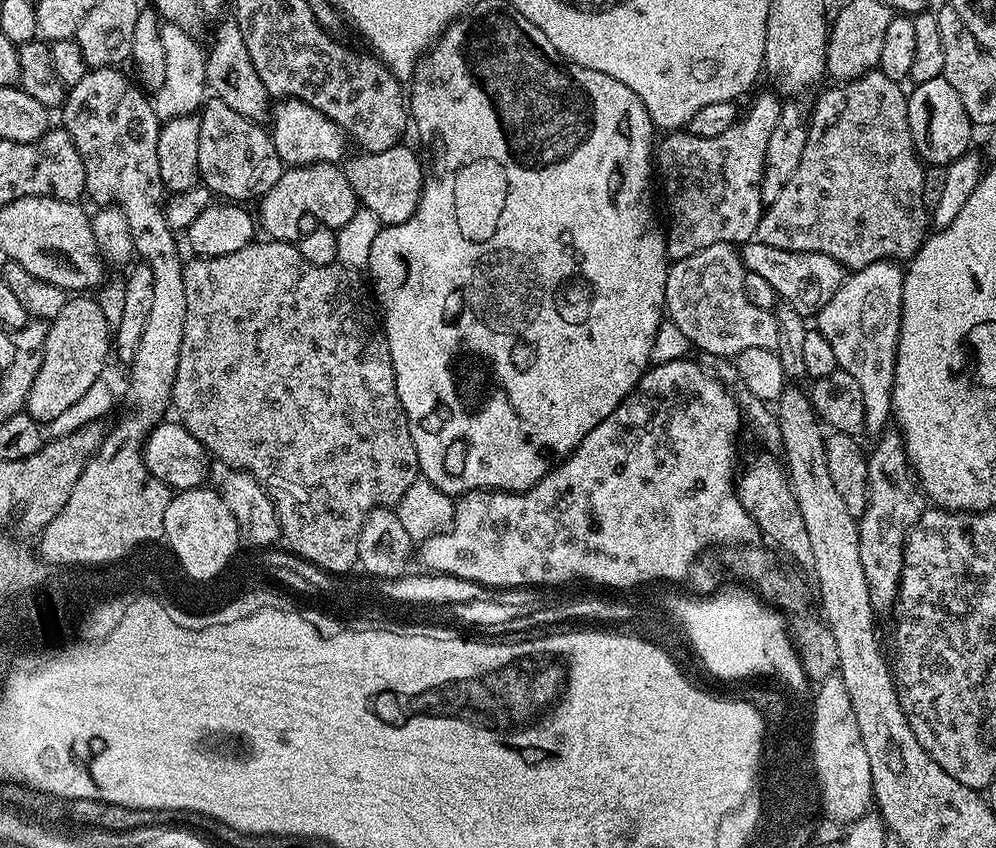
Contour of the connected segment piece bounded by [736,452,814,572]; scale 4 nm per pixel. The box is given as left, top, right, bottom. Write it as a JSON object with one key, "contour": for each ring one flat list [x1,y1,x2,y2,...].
{"contour":[[758,452,745,468,740,480,737,479,737,496,742,502,743,508,750,514,755,522,757,529,764,533,773,541,770,541,777,549,783,550,783,553,797,567,803,571,813,571,814,552,811,549,810,534,807,533,806,522,803,521,802,512,798,509,797,499,794,498,792,485,788,481,787,473,779,459,770,453]]}

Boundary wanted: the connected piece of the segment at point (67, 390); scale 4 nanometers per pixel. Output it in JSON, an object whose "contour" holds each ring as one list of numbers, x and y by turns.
{"contour":[[76,294,68,299,66,306,62,306,62,314,58,314,48,324,46,334,46,346,44,347,44,357,42,366,38,366,38,374,34,378,34,386,30,386,30,394,26,411,28,415,39,420,41,425,51,424,58,414,63,414,65,410,70,410,90,386,94,386,96,380,105,375,104,363,110,360,110,325,106,322,106,314,102,314,102,306,99,299,93,298,88,294]]}

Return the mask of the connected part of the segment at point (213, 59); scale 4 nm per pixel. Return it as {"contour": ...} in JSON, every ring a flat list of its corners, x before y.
{"contour":[[232,18,221,19,215,28,212,45,209,43,206,48,206,78,211,95,226,102,231,109,242,114,243,118,257,122,267,121,270,116,270,97,262,78,258,78,258,70,254,70,246,42,242,42,242,30,238,30,235,19]]}

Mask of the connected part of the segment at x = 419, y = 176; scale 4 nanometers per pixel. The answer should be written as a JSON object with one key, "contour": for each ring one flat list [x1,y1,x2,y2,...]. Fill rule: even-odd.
{"contour":[[397,146,381,152,364,152,356,154,352,161,349,159,343,165,350,186,354,186,357,201,363,207,378,214,381,225,401,224,406,222,416,212,420,201,420,191,424,188,425,169,410,149]]}

